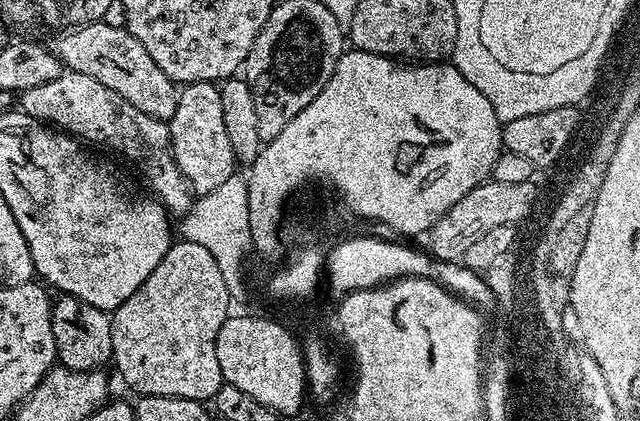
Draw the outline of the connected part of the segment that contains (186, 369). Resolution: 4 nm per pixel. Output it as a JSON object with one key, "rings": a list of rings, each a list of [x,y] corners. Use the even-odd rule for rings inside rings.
{"rings":[[[176,240],[171,250],[153,267],[153,275],[110,314],[111,361],[119,368],[123,381],[139,397],[176,397],[200,403],[210,402],[224,385],[221,363],[217,363],[217,335],[232,312],[233,298],[217,259],[201,243]]]}

